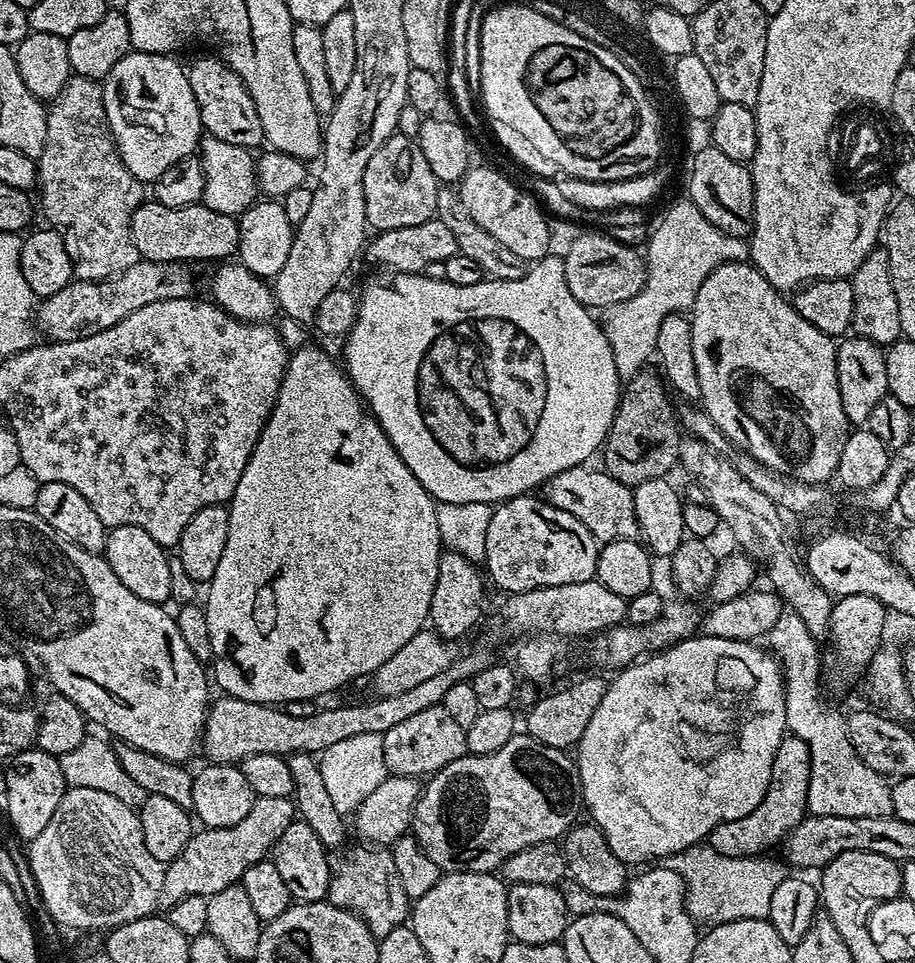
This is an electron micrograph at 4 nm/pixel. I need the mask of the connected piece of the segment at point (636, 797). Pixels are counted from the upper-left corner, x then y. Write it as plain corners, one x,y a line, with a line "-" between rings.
695,634
686,640
679,640
647,658
641,658
627,668
619,669
616,677
611,677
606,694
602,694
602,702
598,702
598,710
590,717
585,733
576,744
574,759
580,775
580,785
584,795
584,808
590,815
591,823
606,838
610,850
618,854
623,864
647,865
649,862
660,862
665,858
695,848
707,841
709,834
722,822
734,822
734,818
746,818
762,798
766,798
766,790
770,786
770,774
774,770
774,754
778,754
778,746
784,741
788,732
786,722
786,694
784,693
784,674
779,660
771,651
760,649
759,643
751,640
731,640
730,638
710,638

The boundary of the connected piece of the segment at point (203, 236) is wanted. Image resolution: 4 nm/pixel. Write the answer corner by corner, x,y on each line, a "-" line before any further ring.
145,202
132,215
132,237
141,257
154,262
197,262
196,260
216,260
224,262
237,255
239,246
239,226
237,217
218,214
203,202
190,206
162,206
155,202

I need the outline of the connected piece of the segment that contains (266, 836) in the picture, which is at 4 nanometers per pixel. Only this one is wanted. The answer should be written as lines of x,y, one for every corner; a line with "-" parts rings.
258,796
250,806
250,814
246,814
238,826
193,831
182,854
165,867
159,907
167,910
174,906
174,902
182,902
182,898
187,896
209,897
218,894
218,890
226,890
226,886
239,884
254,862
265,859
271,853
278,838
282,838
282,830
286,830
297,816
295,803
289,797

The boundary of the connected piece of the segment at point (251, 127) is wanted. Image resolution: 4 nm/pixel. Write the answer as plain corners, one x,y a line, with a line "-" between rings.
208,55
198,57
186,68
190,90
194,90
194,98
198,102
201,129
207,135
222,138
222,142
230,142
233,146
259,149
265,143
262,118
258,118
258,110
254,106
254,98
250,98
246,82
242,82
242,78
234,74
232,67
219,56

